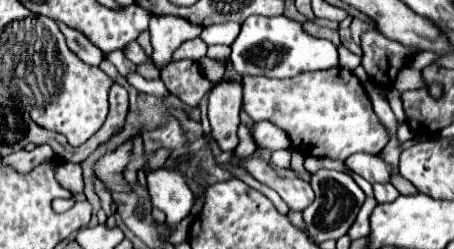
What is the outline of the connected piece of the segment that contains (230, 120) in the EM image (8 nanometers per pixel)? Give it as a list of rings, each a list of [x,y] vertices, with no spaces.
[[[219,81],[209,93],[209,121],[211,137],[217,141],[221,151],[233,151],[237,147],[237,127],[241,109],[241,83]]]

